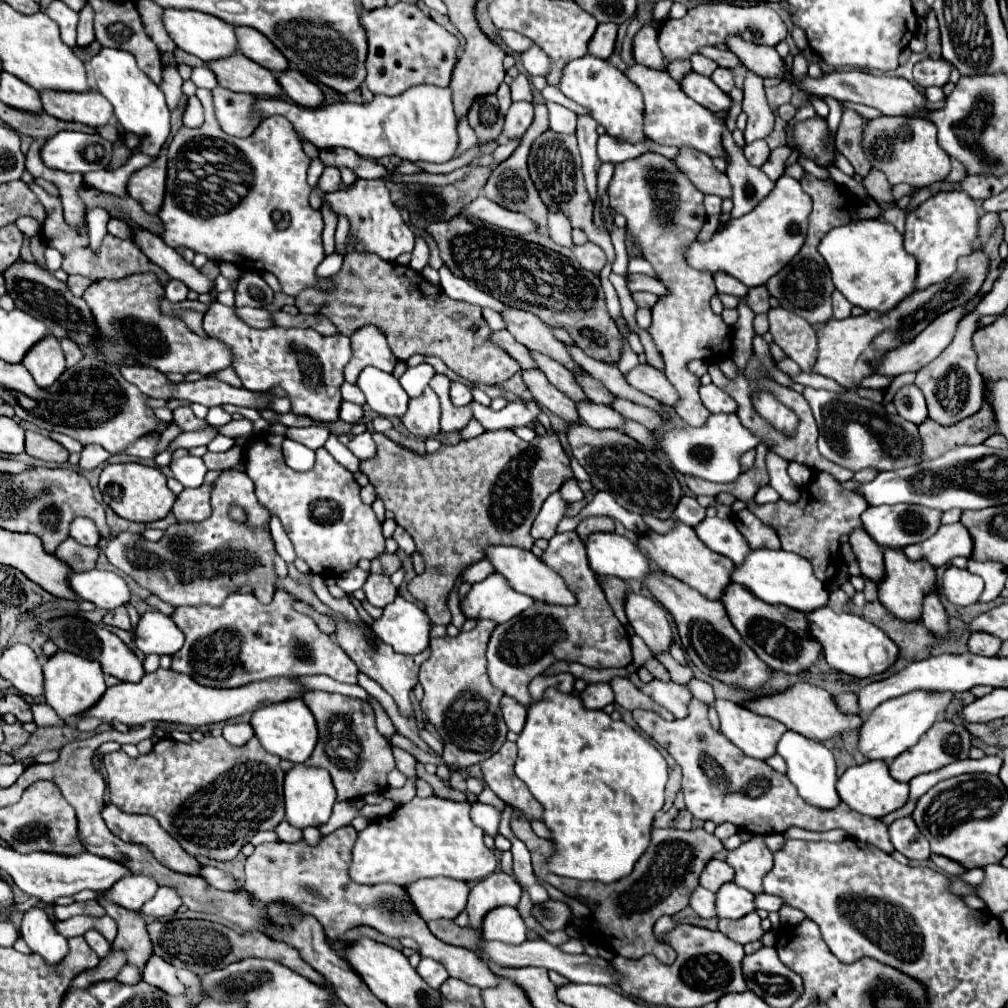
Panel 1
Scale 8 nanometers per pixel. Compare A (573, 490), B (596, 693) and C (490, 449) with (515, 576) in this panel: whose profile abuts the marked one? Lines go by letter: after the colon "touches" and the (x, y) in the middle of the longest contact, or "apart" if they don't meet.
A: apart
B: apart
C: touches (505, 545)

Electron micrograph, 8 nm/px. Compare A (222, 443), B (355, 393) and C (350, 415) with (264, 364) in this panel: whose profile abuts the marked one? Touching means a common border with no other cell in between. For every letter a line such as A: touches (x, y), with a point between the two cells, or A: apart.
A: apart
B: touches (340, 391)
C: touches (338, 410)

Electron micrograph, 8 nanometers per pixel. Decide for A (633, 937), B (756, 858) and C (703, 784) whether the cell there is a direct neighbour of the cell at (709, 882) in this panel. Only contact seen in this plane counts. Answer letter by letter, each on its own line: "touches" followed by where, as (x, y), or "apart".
A: touches (701, 871)
B: touches (732, 868)
C: apart

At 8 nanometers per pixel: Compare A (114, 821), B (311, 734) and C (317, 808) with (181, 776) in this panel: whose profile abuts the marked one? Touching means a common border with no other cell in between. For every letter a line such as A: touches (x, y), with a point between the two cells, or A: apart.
A: touches (159, 825)
B: touches (265, 749)
C: touches (283, 795)

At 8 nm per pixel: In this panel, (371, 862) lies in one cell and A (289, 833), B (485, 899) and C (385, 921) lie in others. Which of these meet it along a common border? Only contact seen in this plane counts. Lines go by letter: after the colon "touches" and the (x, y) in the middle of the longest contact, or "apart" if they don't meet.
A: apart
B: touches (483, 878)
C: touches (365, 883)

